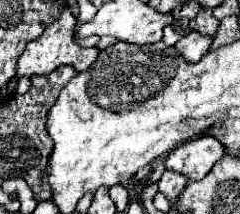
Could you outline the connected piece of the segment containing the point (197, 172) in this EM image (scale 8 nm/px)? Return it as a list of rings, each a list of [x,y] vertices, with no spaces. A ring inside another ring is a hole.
[[[198,136],[188,144],[180,144],[166,156],[166,168],[180,172],[190,180],[202,180],[212,166],[224,156],[218,140],[212,136]]]

